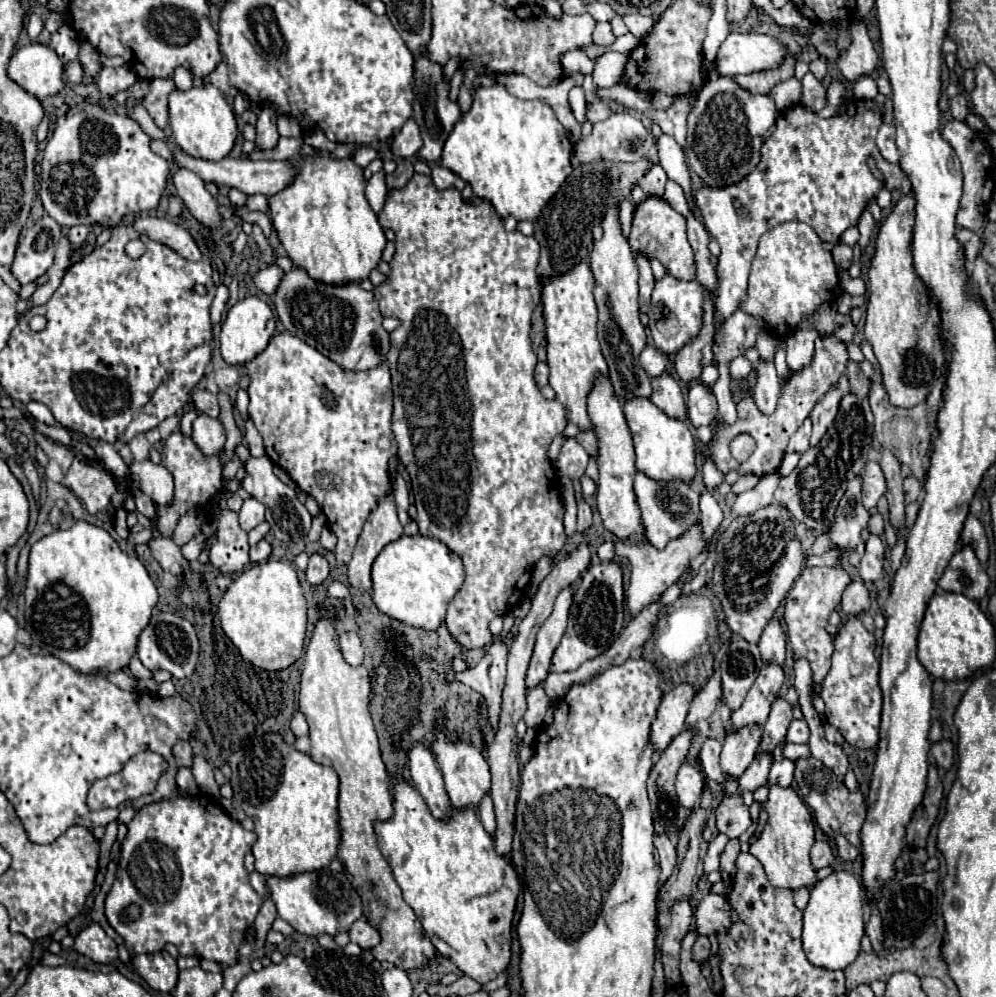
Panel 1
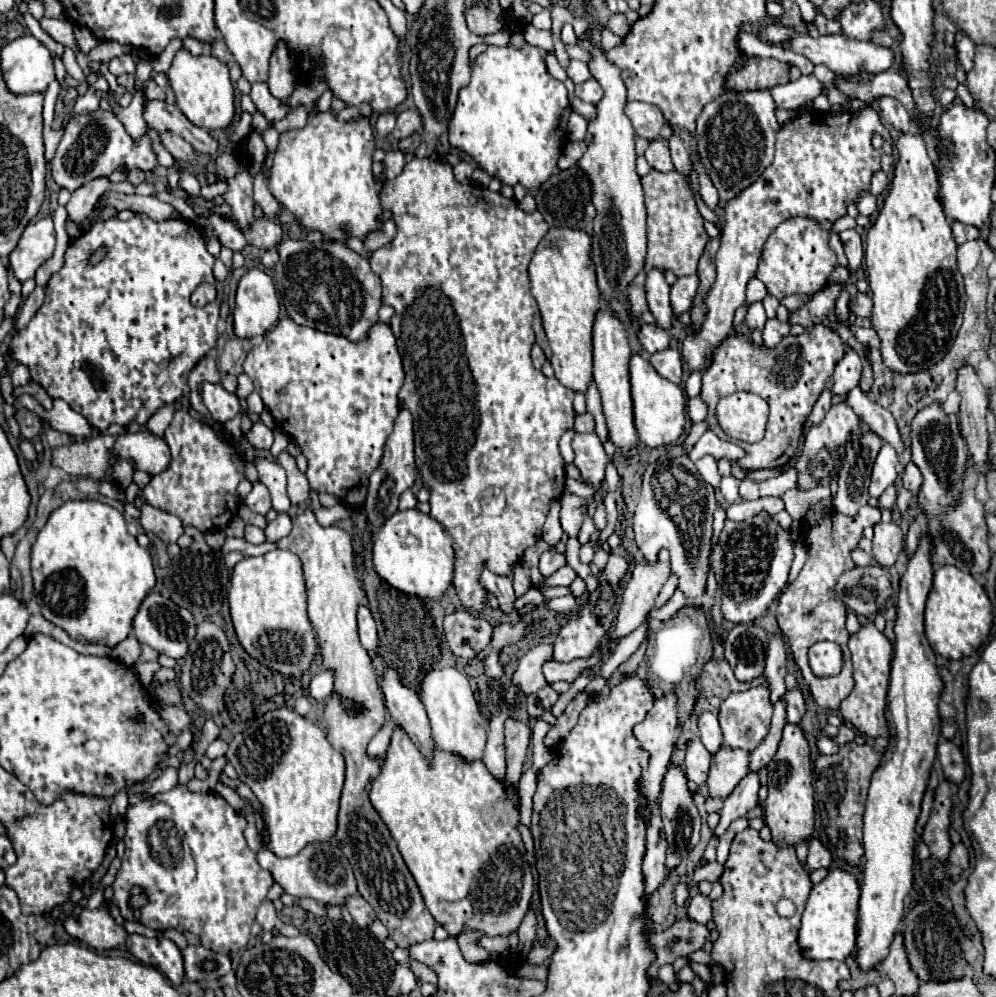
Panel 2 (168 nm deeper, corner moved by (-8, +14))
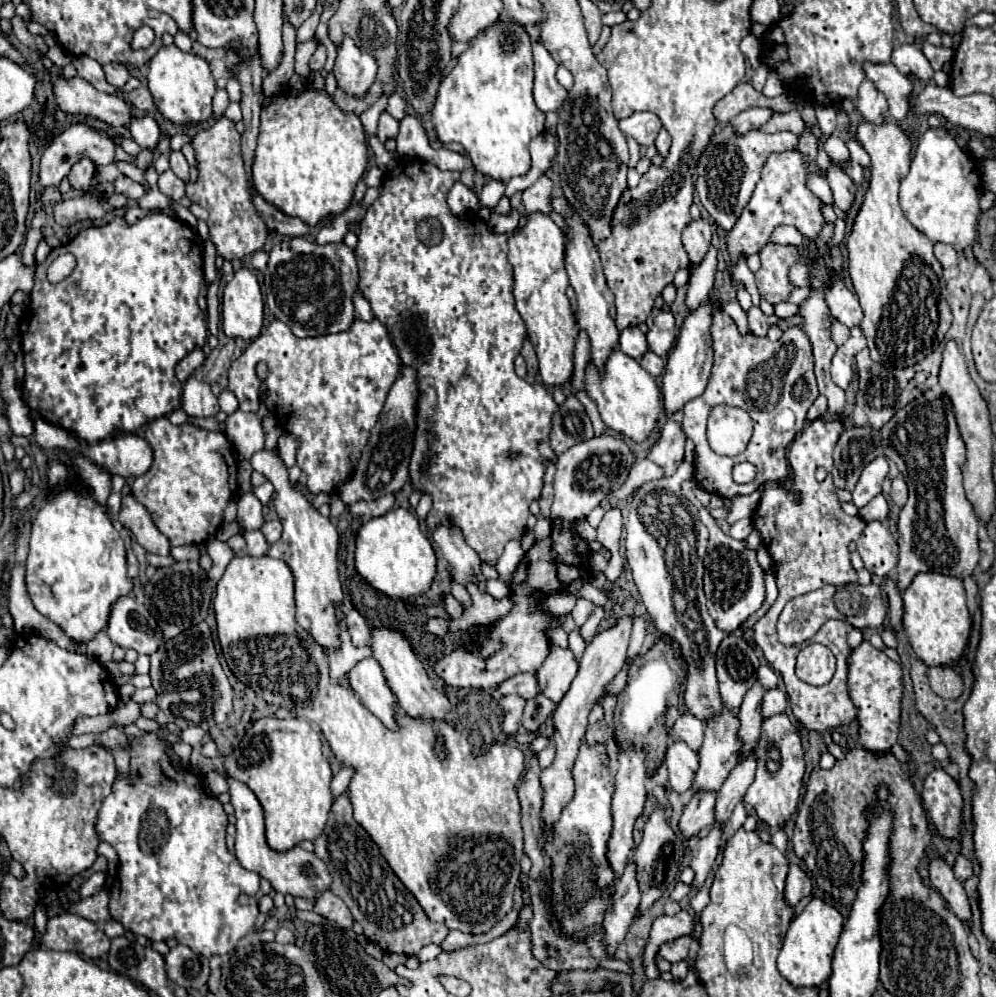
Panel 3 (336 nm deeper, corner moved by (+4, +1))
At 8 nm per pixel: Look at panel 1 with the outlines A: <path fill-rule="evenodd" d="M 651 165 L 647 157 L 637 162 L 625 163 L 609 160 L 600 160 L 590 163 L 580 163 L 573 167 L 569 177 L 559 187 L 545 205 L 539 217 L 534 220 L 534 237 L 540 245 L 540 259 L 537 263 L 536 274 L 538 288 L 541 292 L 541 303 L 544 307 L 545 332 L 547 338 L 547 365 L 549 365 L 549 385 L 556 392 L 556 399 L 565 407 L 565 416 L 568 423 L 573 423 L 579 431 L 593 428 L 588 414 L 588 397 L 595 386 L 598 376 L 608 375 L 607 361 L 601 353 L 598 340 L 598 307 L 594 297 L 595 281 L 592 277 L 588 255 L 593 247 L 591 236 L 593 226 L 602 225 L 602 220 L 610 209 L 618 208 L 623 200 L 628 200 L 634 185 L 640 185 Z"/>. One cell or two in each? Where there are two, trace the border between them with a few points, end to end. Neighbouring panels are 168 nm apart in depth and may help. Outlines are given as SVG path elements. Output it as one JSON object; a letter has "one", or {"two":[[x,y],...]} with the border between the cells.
{"A":{"two":[[586,261],[581,261],[567,273],[549,278],[541,286],[541,289]]}}

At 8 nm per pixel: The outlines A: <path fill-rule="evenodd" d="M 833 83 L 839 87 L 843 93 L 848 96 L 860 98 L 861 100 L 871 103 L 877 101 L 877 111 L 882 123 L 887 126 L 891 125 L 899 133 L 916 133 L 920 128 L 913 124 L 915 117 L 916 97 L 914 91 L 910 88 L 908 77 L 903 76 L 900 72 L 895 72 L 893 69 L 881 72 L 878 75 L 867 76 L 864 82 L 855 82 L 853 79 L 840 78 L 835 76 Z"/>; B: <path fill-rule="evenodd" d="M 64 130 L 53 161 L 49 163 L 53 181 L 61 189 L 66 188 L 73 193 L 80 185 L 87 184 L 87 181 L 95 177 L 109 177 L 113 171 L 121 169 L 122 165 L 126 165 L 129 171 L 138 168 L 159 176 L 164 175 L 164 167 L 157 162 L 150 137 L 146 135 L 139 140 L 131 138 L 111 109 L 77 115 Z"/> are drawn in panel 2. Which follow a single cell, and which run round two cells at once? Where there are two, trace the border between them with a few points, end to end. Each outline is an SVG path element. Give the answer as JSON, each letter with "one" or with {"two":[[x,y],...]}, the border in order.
{"A":{"two":[[877,100],[880,96],[891,95],[912,113]]},"B":"one"}

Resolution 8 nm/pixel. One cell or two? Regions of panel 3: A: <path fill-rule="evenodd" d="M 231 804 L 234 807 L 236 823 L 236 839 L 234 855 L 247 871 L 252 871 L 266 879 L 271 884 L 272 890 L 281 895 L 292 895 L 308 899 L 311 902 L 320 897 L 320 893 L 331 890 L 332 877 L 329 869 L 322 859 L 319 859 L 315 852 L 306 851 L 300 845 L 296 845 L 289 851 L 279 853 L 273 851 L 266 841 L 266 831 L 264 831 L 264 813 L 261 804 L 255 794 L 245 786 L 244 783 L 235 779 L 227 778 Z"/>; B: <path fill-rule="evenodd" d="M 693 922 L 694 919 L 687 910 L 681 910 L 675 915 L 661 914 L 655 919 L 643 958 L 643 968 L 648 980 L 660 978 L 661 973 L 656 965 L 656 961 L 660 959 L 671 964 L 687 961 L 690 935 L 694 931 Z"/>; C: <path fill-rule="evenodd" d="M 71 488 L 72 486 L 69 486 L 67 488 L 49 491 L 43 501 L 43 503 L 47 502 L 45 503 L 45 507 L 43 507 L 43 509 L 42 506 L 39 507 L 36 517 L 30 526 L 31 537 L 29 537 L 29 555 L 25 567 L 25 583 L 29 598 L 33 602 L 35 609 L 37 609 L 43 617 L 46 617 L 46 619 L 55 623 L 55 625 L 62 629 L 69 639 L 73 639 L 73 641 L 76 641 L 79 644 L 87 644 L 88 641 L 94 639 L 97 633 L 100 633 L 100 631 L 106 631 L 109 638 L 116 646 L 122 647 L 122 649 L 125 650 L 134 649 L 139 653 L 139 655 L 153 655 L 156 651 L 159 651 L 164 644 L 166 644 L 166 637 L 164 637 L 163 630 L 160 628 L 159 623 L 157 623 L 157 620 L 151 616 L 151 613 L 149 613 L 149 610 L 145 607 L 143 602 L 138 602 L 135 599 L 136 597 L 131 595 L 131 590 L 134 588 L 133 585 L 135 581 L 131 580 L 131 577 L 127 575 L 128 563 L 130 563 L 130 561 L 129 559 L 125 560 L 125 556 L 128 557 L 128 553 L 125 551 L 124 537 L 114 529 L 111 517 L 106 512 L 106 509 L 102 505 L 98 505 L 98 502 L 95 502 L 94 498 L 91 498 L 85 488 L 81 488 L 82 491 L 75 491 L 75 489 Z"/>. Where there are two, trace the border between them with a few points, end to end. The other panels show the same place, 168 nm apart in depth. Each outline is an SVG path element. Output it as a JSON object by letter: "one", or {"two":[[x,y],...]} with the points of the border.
{"A":"one","B":{"two":[[689,935],[677,936],[664,942],[656,950],[653,957],[655,961]]},"C":{"two":[[130,595],[121,596],[111,606],[106,630]]}}

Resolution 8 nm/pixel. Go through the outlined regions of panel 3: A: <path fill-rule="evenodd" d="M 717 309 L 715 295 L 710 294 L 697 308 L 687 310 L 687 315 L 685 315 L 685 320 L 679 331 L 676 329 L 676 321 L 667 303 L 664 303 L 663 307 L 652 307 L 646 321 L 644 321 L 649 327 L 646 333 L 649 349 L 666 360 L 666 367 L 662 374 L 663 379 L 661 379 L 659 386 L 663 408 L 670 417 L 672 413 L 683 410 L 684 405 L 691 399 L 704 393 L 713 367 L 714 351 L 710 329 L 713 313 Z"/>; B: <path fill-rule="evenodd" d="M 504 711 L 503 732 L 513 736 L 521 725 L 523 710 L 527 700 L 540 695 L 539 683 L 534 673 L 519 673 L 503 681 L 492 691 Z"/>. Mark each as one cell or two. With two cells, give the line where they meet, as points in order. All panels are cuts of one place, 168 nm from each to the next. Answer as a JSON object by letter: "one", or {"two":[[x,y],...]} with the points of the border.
{"A":{"two":[[677,331],[673,346],[667,352],[665,359]]},"B":{"two":[[498,700],[501,696],[509,693],[520,695],[526,700]]}}

